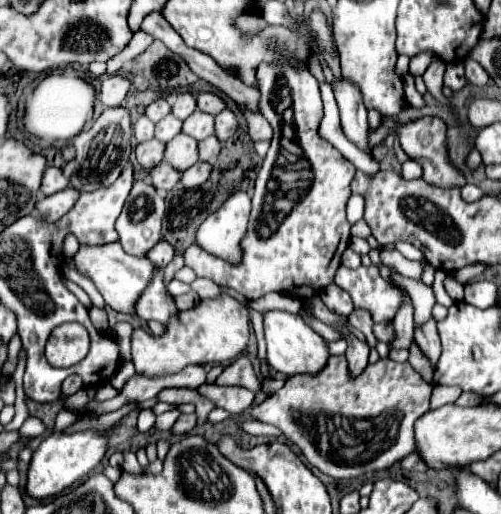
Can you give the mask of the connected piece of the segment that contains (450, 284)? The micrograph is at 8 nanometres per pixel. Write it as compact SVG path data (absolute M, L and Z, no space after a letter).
M447 277L444 280L444 287L446 291L448 291L448 295L450 295L450 297L454 299L456 303L464 300L464 285L462 285L462 283L458 283L456 279Z

